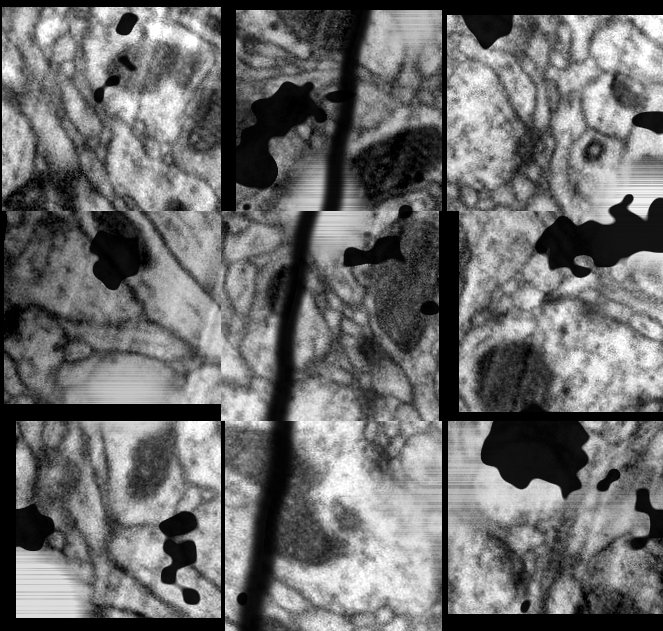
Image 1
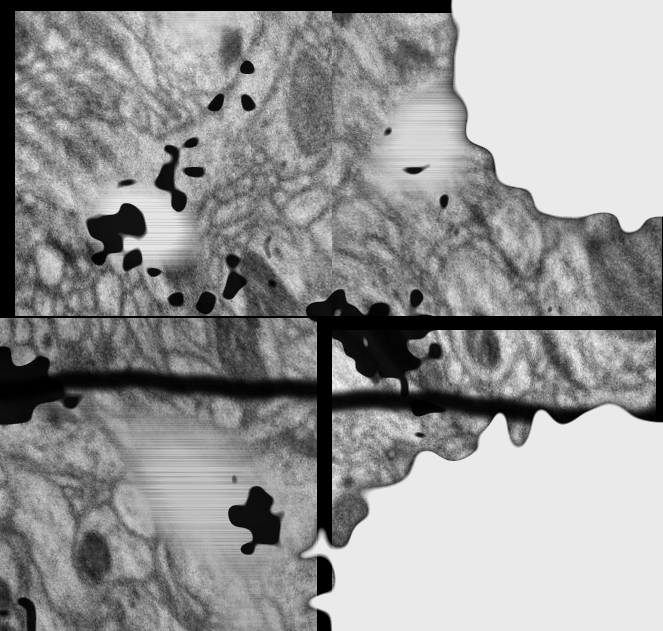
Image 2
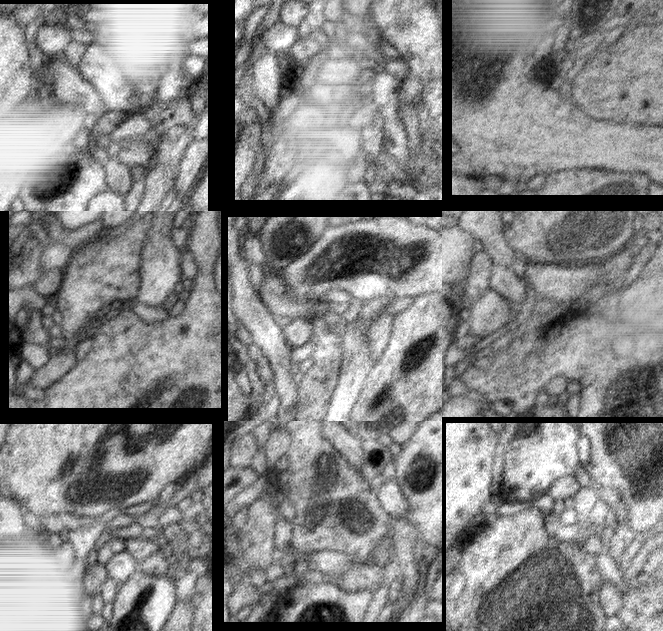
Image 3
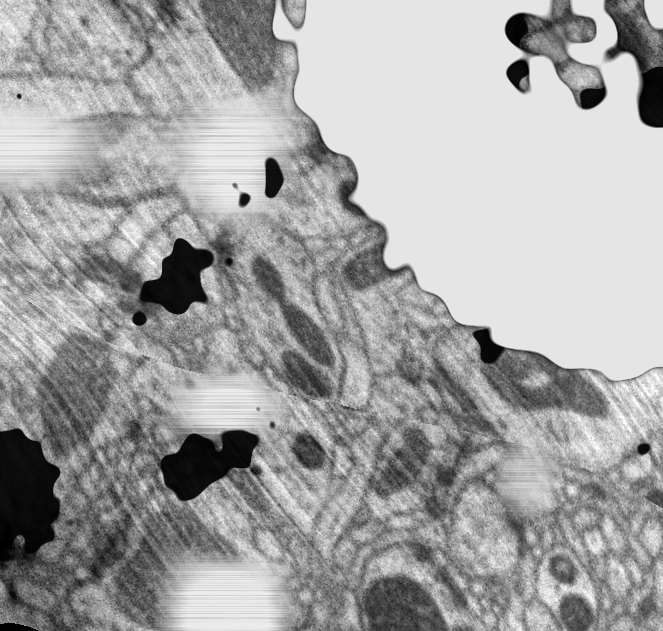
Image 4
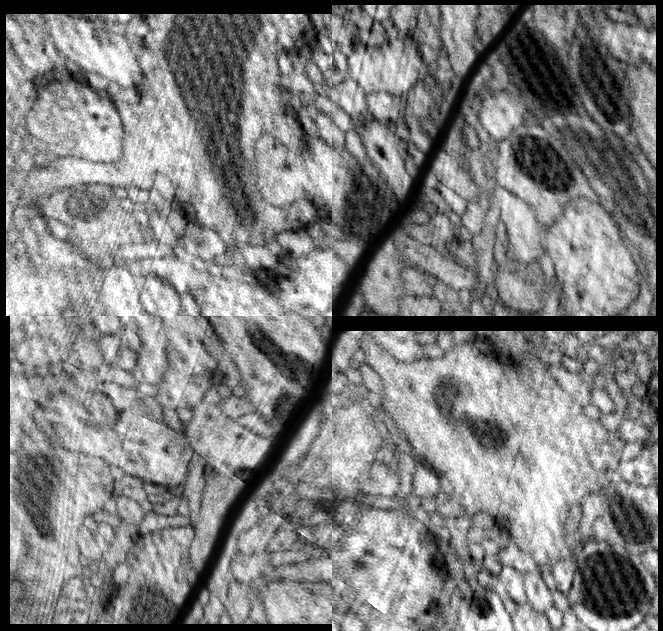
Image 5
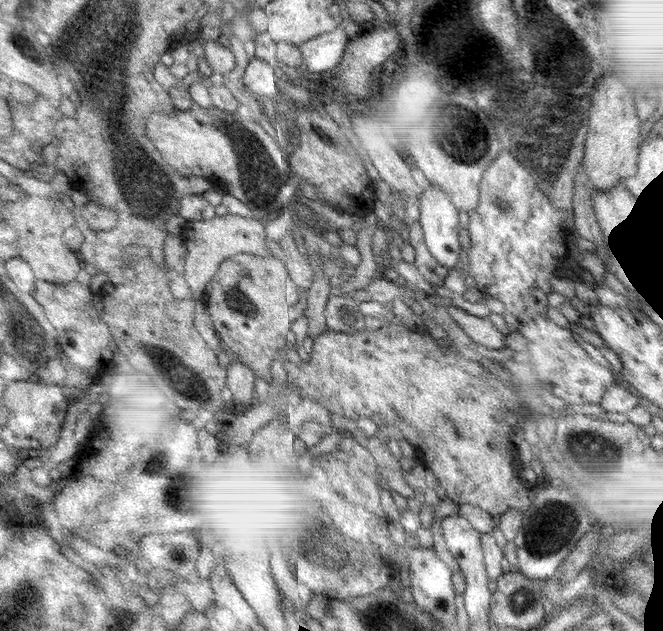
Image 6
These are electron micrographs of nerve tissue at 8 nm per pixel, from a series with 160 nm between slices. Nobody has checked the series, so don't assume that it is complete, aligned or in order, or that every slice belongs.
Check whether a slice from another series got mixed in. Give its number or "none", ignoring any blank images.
1

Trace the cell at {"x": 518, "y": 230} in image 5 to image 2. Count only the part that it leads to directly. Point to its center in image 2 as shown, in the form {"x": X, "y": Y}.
{"x": 132, "y": 503}

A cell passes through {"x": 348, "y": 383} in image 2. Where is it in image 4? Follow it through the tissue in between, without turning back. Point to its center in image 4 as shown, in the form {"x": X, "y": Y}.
{"x": 360, "y": 376}

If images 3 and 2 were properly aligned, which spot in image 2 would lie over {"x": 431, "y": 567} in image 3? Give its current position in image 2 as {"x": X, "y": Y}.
{"x": 567, "y": 370}

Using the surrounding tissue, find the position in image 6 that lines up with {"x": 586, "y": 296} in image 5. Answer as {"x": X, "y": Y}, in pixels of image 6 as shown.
{"x": 502, "y": 260}

